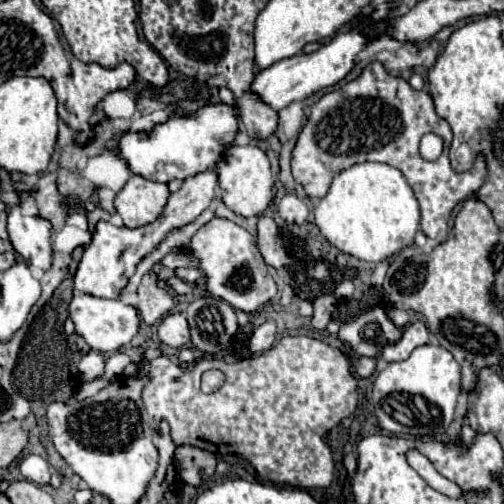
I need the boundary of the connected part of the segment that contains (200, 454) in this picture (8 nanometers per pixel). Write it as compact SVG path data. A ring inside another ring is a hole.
M177 446L175 456L183 468L181 480L191 486L201 486L201 480L213 476L217 466L214 454L195 446Z

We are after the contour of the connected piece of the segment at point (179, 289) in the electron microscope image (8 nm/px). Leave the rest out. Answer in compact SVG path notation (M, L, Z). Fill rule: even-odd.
M169 278L167 284L169 284L177 294L191 294L191 292L197 288L195 284L187 284L187 282L183 282L181 278Z

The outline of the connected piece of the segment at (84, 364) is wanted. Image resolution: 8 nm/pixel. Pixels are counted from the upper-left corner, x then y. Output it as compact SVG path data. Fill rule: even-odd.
M91 350L79 362L81 378L87 382L87 380L93 380L95 376L101 376L103 374L103 364L105 364L105 356L101 352L97 352L97 350Z

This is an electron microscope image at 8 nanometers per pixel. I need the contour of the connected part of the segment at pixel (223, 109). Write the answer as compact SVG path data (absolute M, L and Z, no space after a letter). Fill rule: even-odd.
M217 104L217 106L205 106L197 112L197 118L187 118L187 116L181 116L181 118L169 118L167 122L159 124L153 128L153 132L141 136L141 134L135 134L135 132L127 132L119 138L117 142L117 148L115 152L121 154L127 162L129 162L129 168L131 172L139 174L139 176L145 176L149 180L155 180L155 182L169 182L173 178L185 178L185 176L193 176L193 174L199 174L199 172L205 172L211 164L217 162L225 142L229 142L233 136L237 134L237 110L227 106L227 104Z

